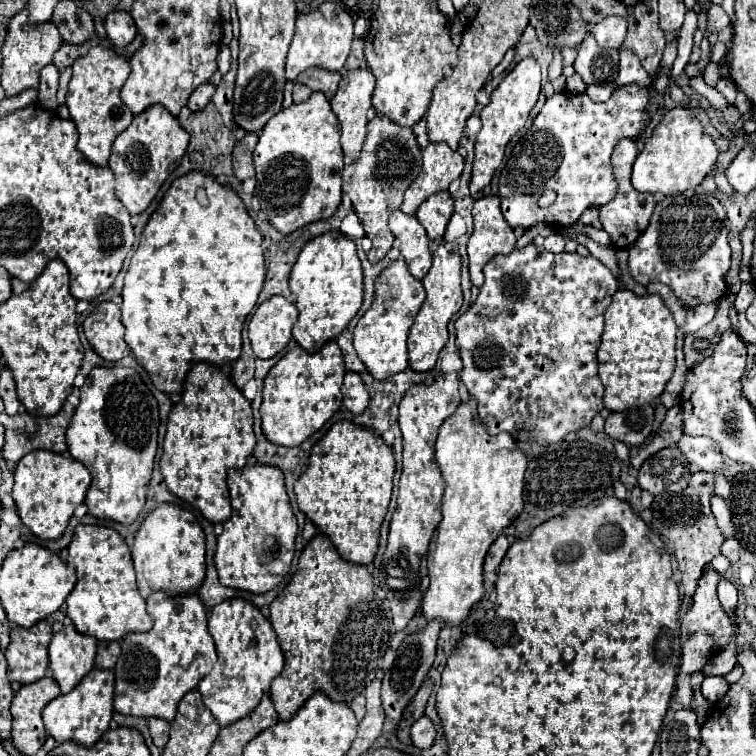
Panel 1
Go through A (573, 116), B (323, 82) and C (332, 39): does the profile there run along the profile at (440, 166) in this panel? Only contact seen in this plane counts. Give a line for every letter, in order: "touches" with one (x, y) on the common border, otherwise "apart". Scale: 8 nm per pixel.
A: apart
B: apart
C: apart

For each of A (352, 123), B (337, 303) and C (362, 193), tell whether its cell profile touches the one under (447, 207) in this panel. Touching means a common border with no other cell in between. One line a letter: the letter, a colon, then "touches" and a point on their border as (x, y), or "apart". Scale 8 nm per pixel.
A: apart
B: apart
C: apart

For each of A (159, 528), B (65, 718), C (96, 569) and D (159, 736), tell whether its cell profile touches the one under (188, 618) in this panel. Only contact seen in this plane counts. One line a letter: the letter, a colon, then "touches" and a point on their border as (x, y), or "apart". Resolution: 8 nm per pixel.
A: touches (169, 593)
B: touches (114, 689)
C: touches (144, 630)
D: touches (159, 718)

